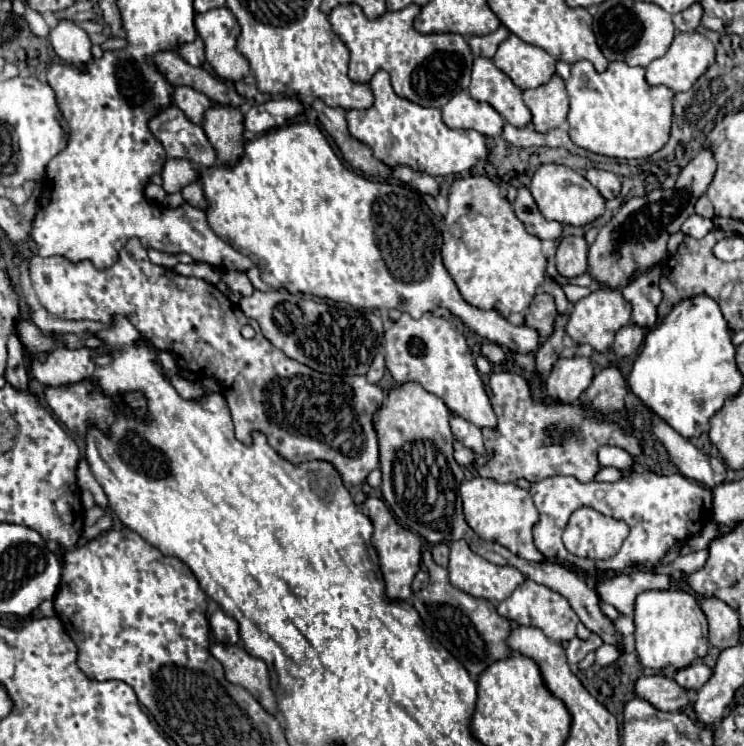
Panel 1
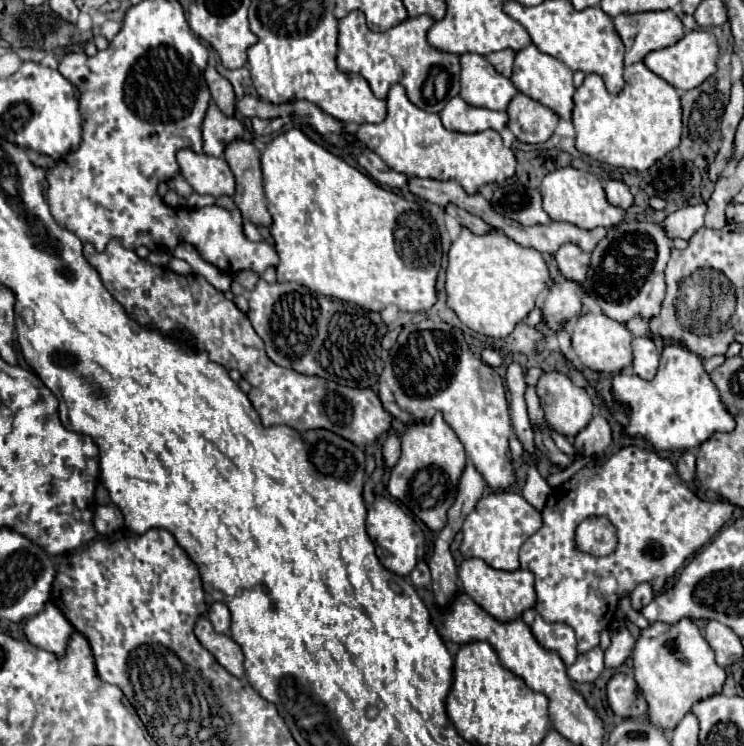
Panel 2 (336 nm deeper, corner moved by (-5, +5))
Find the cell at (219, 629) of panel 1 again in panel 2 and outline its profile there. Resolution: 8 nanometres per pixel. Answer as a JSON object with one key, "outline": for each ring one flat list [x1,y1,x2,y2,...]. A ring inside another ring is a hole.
{"outline":[[214,602,214,604,210,606,208,618,210,618,210,622,212,622,212,626,214,626,216,632,228,632,228,630,230,630,230,620,232,620,232,616,230,616,228,606,224,606,222,602]]}

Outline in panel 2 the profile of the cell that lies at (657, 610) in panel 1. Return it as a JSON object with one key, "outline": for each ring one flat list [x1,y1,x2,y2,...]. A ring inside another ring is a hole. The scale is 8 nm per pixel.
{"outline":[[682,618,678,624,654,622,640,630,634,644,634,680,648,702,650,722,664,730,672,730,692,710,694,702,722,690,726,672,716,664,714,650,694,620]]}

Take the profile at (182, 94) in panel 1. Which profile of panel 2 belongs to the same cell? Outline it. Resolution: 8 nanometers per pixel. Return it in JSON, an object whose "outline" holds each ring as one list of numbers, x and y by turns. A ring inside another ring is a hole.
{"outline":[[210,102,204,122,202,122,202,140,204,152,210,156,222,156,224,146,244,134,244,126,238,118,226,116,214,102]]}

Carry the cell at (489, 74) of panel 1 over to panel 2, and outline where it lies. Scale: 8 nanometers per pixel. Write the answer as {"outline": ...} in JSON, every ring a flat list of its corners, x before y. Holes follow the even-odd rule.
{"outline":[[462,54,460,96,470,106,484,106,488,110,506,110,510,100,518,94,510,78,498,74,482,54]]}

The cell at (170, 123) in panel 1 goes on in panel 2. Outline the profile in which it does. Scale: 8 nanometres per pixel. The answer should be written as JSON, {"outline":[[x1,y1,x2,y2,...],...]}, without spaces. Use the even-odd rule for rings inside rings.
{"outline":[[182,148,176,154,180,172,188,180,188,184,198,194,210,196,232,196,234,194,234,174,224,158,208,156,204,152,196,154,190,148]]}

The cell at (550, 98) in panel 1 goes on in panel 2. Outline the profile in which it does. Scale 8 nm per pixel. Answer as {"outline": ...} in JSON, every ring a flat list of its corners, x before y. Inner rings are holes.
{"outline":[[518,92,516,98,512,98,506,112,510,116,508,126,514,132,514,136,520,142,528,144,546,142,560,122,560,116,554,110,546,108,544,104,532,100,522,92]]}

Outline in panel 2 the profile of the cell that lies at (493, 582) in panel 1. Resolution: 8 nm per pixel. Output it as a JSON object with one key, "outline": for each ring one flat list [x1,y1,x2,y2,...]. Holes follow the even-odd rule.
{"outline":[[466,558,458,566,458,578,462,582,462,590,488,614,494,618,500,618,502,622,508,622,512,618,518,618,526,608,532,608,536,604,536,592,534,592,534,574,530,570,496,570,488,566,482,558]]}

